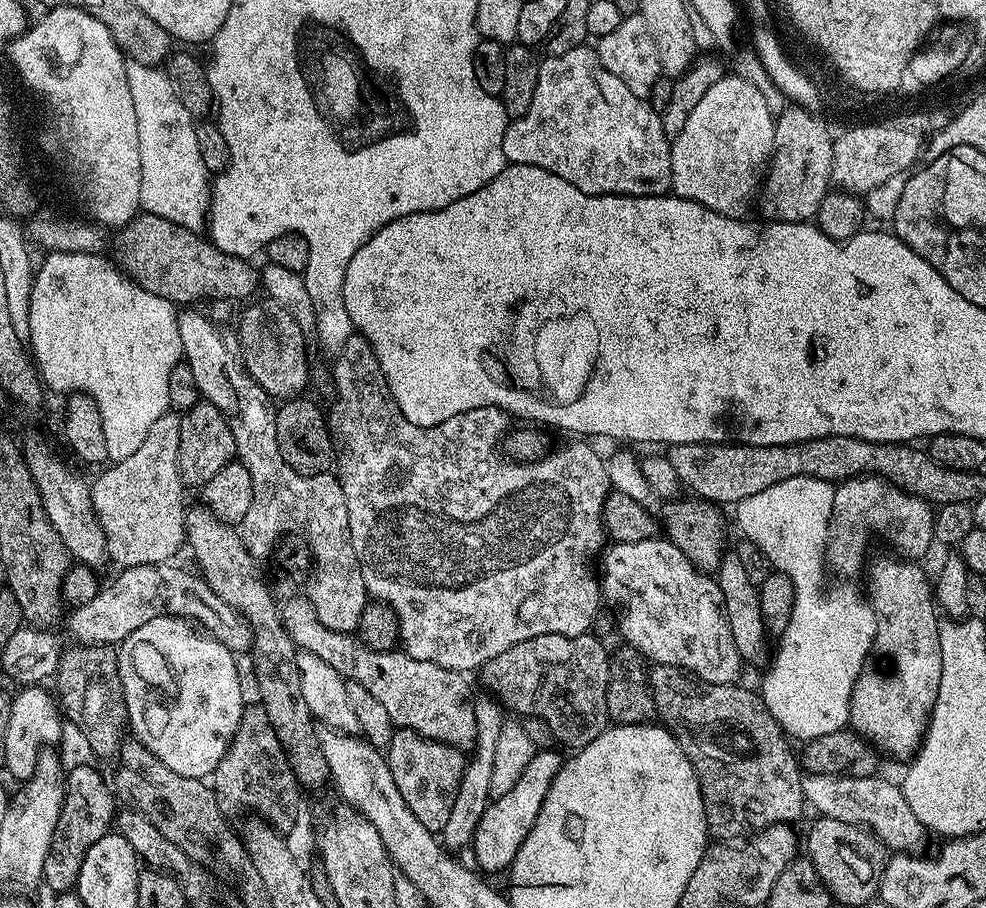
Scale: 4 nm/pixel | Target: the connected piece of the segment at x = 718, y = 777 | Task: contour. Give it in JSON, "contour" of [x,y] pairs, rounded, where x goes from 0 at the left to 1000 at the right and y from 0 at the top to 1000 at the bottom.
{"contour":[[[661,731],[656,737],[656,751],[668,796],[681,806],[688,822],[692,822],[708,852],[718,915],[727,926],[742,927],[754,916],[780,912],[782,907],[802,909],[807,905],[803,903],[817,894],[812,838],[808,829],[807,833],[803,829],[800,812],[766,761],[749,758],[751,753],[746,751],[721,753],[707,749],[699,741],[674,731]]]}

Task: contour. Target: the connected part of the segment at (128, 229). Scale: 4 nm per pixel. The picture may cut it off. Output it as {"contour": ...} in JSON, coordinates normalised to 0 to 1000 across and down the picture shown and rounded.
{"contour":[[[146,233],[145,236],[139,236],[138,239],[136,239],[136,241],[131,244],[131,247],[127,247],[124,254],[121,257],[121,260],[122,260],[122,265],[120,265],[119,269],[117,265],[116,275],[117,275],[117,271],[118,271],[118,282],[119,283],[117,282],[117,285],[120,287],[121,294],[124,296],[124,298],[126,298],[129,302],[129,304],[131,304],[134,308],[137,308],[139,313],[142,313],[148,319],[152,319],[152,324],[160,324],[160,328],[168,328],[171,333],[173,333],[173,335],[177,335],[180,337],[199,337],[199,336],[202,336],[202,335],[199,335],[202,333],[202,330],[247,330],[248,329],[247,331],[251,331],[253,328],[256,328],[256,327],[251,328],[251,326],[258,325],[260,322],[260,317],[261,317],[261,322],[262,322],[262,300],[261,300],[261,296],[259,300],[259,297],[256,296],[254,292],[252,292],[255,290],[253,290],[253,287],[251,285],[248,285],[248,283],[246,283],[246,282],[234,282],[233,280],[229,280],[225,275],[221,275],[221,271],[217,271],[214,267],[214,263],[208,262],[206,259],[204,259],[203,256],[193,254],[189,249],[181,249],[180,247],[177,247],[176,244],[172,244],[168,240],[160,240],[156,236],[152,236],[151,233]]]}

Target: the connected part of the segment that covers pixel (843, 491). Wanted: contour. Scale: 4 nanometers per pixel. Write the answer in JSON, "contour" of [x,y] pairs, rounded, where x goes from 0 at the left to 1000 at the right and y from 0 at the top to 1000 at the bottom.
{"contour":[[[877,522],[867,524],[864,529],[857,529],[848,533],[846,544],[846,557],[842,562],[842,575],[840,576],[840,591],[836,602],[836,616],[839,624],[844,626],[852,633],[852,637],[864,637],[868,629],[875,627],[878,621],[876,617],[876,602],[880,599],[880,589],[889,586],[892,590],[901,594],[901,599],[910,613],[932,618],[932,612],[937,612],[941,608],[941,602],[946,602],[945,578],[947,569],[946,556],[936,551],[933,546],[925,546],[922,542],[916,542],[913,537],[896,529],[887,522]]]}

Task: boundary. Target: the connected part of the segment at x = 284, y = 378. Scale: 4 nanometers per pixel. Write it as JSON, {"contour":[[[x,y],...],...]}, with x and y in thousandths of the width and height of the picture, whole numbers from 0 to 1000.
{"contour":[[[275,333],[253,334],[243,348],[243,383],[247,409],[252,410],[266,430],[277,438],[300,438],[312,421],[312,383],[308,380],[310,368],[286,341],[286,337]]]}

